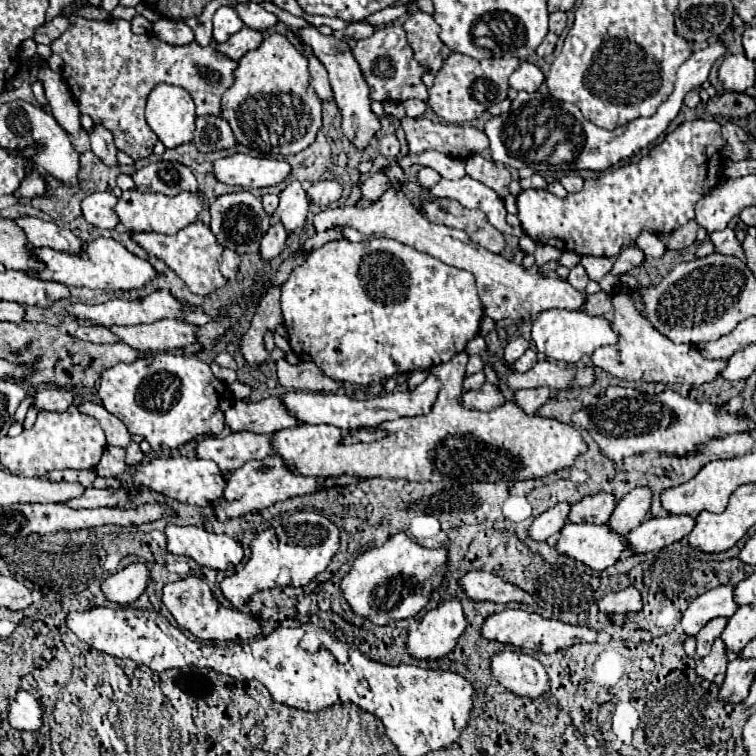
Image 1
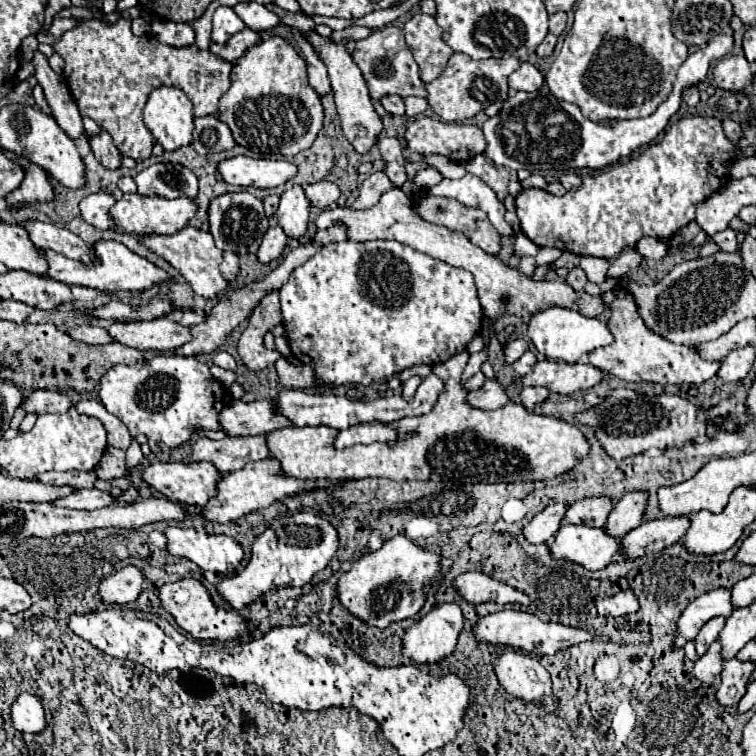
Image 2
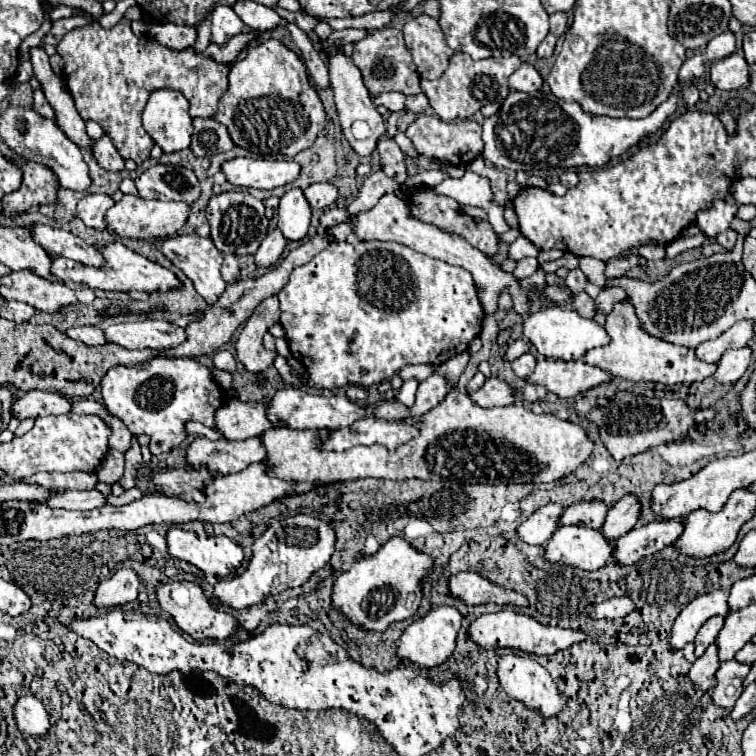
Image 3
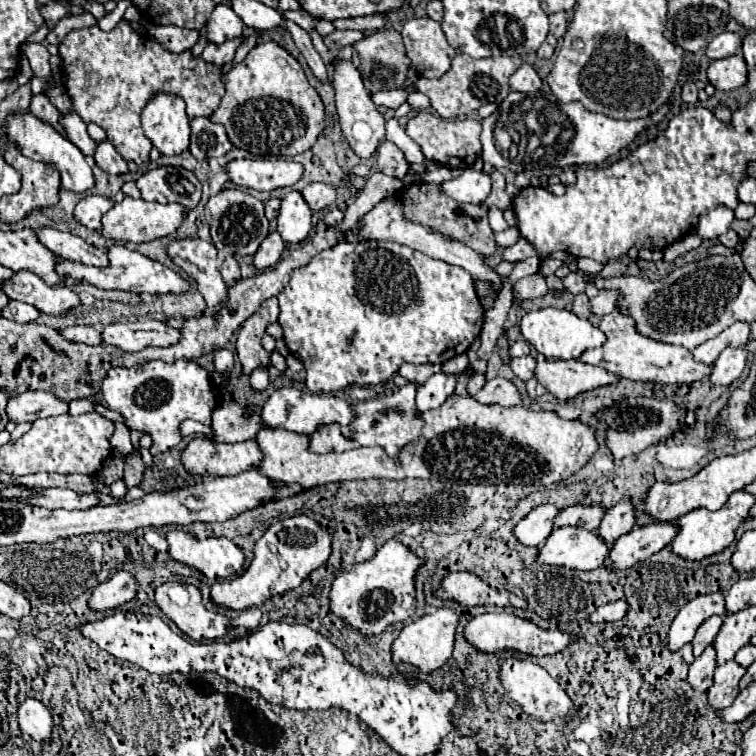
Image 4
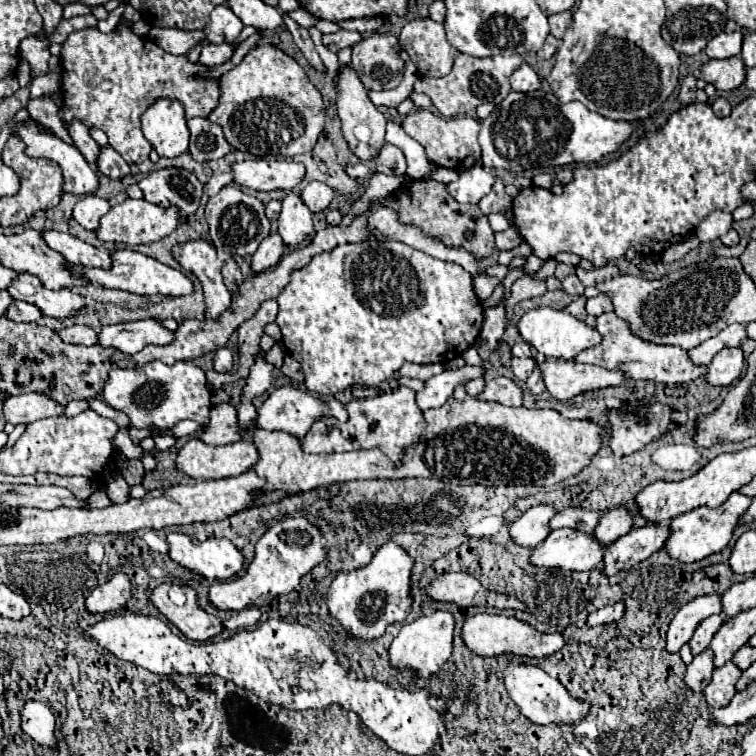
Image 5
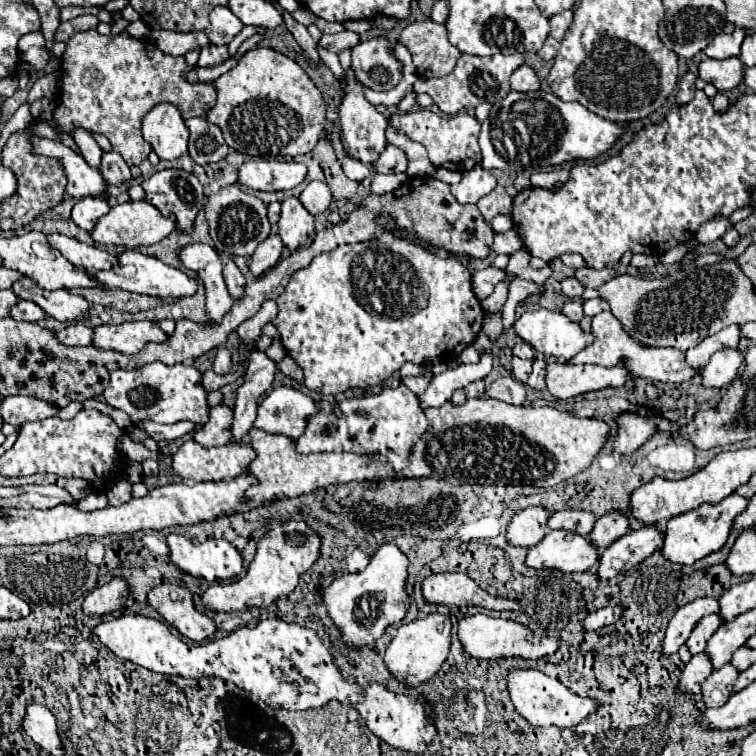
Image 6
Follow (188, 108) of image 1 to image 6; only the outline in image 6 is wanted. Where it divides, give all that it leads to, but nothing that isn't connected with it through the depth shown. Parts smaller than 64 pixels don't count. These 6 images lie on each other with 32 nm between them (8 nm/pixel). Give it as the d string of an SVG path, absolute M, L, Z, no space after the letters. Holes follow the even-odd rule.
M156 104L142 120L142 134L158 158L174 160L188 150L188 128L174 104Z

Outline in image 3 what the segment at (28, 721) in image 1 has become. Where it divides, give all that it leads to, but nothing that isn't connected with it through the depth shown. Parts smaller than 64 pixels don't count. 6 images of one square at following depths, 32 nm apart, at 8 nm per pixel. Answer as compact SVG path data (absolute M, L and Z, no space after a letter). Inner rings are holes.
M30 694L18 698L14 706L14 720L18 730L30 736L44 736L50 728L48 712L44 710L42 702Z

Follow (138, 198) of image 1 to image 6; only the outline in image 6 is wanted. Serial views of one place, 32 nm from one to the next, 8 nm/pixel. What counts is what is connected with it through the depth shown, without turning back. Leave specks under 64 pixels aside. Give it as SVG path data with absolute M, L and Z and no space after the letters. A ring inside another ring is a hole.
M130 200L124 204L116 204L110 208L106 216L102 216L92 230L92 238L100 244L114 244L114 246L126 246L126 248L136 248L136 246L150 246L166 238L170 232L176 230L176 218L164 216L158 208L152 208L146 200Z

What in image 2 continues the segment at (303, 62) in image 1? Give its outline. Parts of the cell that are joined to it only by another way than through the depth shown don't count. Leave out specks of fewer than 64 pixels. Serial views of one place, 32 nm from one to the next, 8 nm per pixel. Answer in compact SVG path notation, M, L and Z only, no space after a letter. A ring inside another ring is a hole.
M280 36L256 44L232 68L232 86L220 98L218 118L230 126L236 144L260 156L296 156L310 148L322 128L322 104L308 84L306 60Z

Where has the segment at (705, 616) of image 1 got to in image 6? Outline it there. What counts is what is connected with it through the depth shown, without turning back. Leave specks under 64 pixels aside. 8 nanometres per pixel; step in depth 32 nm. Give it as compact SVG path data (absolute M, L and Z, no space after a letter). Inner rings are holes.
M700 598L700 600L692 600L692 604L686 604L684 608L680 608L668 628L666 628L666 638L664 638L664 652L666 654L676 654L676 646L682 646L688 636L692 634L692 628L700 622L700 618L708 616L708 614L718 614L720 612L720 604L718 598Z

